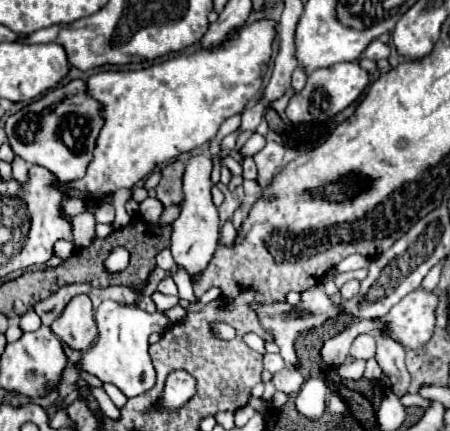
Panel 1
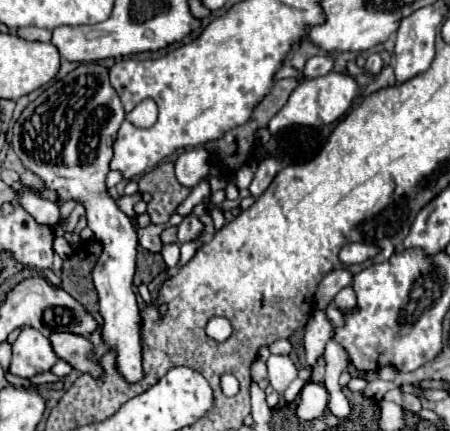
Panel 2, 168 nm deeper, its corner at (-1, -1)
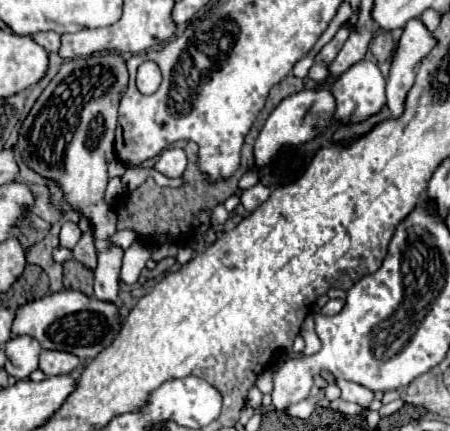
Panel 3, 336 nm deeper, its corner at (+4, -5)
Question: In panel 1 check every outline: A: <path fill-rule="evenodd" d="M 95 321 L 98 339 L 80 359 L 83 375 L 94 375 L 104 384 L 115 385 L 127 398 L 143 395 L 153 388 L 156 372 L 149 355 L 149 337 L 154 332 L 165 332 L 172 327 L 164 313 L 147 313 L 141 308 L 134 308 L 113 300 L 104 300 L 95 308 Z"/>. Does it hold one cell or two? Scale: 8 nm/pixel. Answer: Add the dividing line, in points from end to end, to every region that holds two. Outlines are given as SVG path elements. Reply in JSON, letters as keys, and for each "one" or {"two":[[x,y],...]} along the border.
{"A":"one"}

